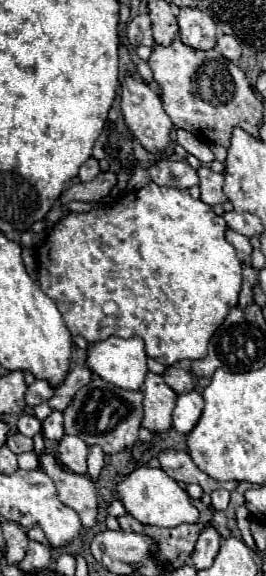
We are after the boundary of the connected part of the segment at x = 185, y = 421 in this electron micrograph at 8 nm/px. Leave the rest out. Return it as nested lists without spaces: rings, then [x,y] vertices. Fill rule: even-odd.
[[[192,390],[192,392],[184,392],[184,394],[178,394],[176,396],[176,408],[172,412],[172,420],[174,420],[174,430],[182,432],[182,434],[188,434],[194,424],[198,422],[200,414],[202,414],[202,396]]]

